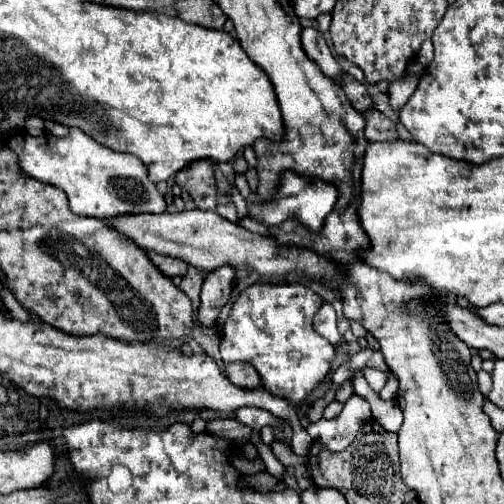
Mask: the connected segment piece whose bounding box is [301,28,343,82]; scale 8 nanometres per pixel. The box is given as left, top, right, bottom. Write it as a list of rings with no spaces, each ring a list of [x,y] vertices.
[[[305,28],[301,32],[301,44],[303,44],[305,54],[319,64],[319,68],[323,70],[323,74],[337,82],[337,78],[341,76],[343,70],[337,64],[337,60],[333,58],[333,54],[331,54],[331,50],[329,50],[323,34],[319,30],[315,30],[315,28]]]

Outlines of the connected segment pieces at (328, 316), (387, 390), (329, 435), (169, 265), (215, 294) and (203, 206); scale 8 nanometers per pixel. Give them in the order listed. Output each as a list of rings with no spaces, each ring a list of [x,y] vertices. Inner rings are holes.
[[[325,302],[323,308],[321,308],[321,312],[317,312],[317,316],[315,316],[315,330],[321,336],[325,336],[333,346],[339,344],[341,334],[337,332],[337,326],[335,326],[335,310],[333,310],[331,304]]]
[[[389,374],[389,380],[387,380],[385,388],[379,392],[379,396],[381,396],[383,400],[391,400],[391,398],[395,398],[395,394],[397,394],[397,388],[399,388],[399,384],[397,384],[397,378],[395,378],[395,374]]]
[[[353,394],[345,402],[343,412],[337,418],[333,420],[321,418],[317,424],[309,424],[309,436],[327,446],[331,452],[341,452],[355,440],[361,426],[369,420],[371,420],[369,402]]]
[[[147,254],[149,260],[159,268],[159,272],[163,272],[167,278],[173,278],[173,276],[183,276],[185,270],[187,270],[187,264],[179,258],[169,258],[169,256],[161,256],[161,254]]]
[[[223,266],[207,274],[201,288],[201,306],[199,306],[199,320],[203,324],[215,322],[217,314],[231,298],[233,284],[235,284],[235,272],[229,266]]]
[[[211,160],[189,162],[187,168],[175,174],[175,182],[183,192],[187,192],[193,198],[199,210],[215,210],[217,186],[215,186]]]

